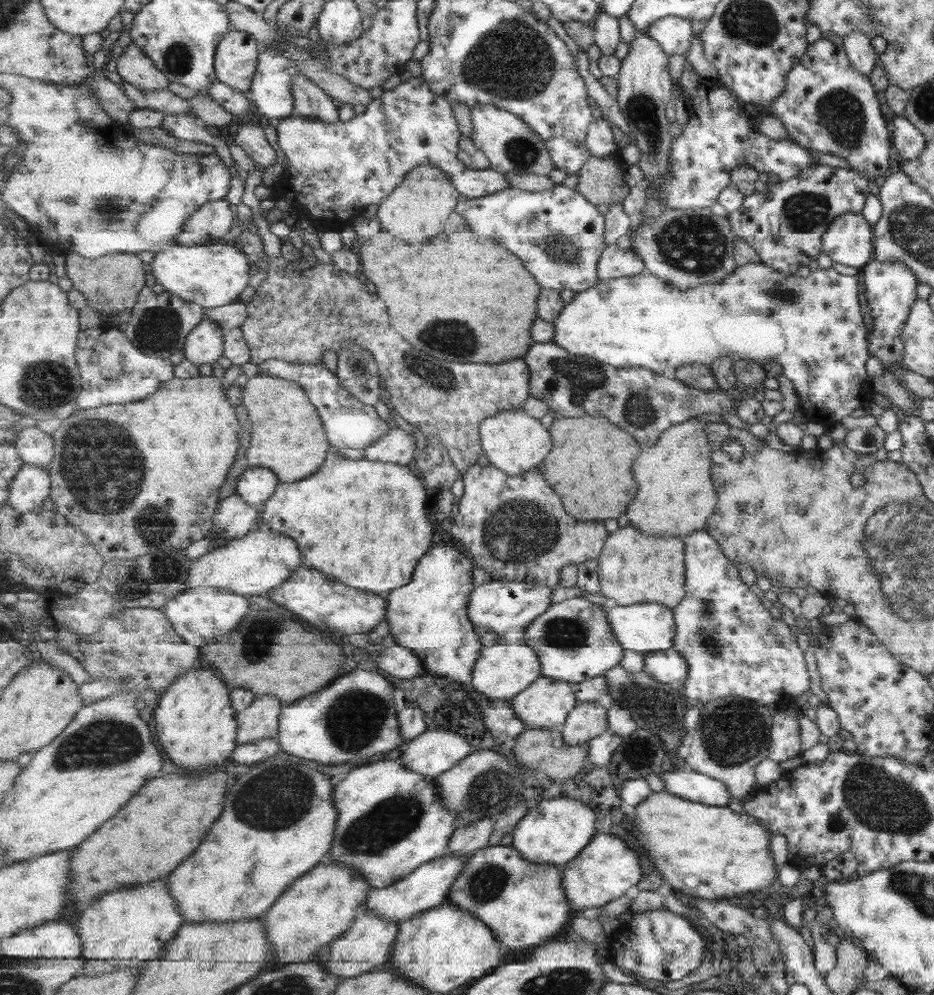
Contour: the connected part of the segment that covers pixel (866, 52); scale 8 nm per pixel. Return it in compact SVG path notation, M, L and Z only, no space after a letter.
M852 30L842 40L842 49L845 51L849 64L863 76L868 76L876 63L876 54L873 53L870 39L860 30Z

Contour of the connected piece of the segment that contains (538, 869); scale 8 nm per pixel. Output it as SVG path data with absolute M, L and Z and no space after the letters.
M511 844L489 845L472 855L455 879L448 899L476 914L509 950L550 942L577 914L563 888L562 868L529 862Z

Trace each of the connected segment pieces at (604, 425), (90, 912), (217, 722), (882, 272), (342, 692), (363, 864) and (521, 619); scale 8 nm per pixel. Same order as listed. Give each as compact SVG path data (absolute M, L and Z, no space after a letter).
M555 416L549 427L551 442L555 443L553 450L536 468L543 472L543 478L551 488L555 488L555 493L563 498L563 506L571 516L580 520L597 518L597 480L599 480L599 520L623 516L639 490L639 484L635 482L631 472L633 462L641 452L639 442L625 430L611 424L607 418L597 416L565 420L559 418L561 417Z
M159 880L131 890L102 893L82 909L75 926L83 945L81 957L84 965L79 977L114 970L137 971L146 965L147 960L159 958L165 942L175 938L177 930L185 924L185 918L179 914L178 904L167 886L166 880Z
M195 666L187 674L179 676L165 692L159 695L153 714L155 733L161 748L181 768L211 770L233 758L237 748L237 710L231 700L231 690L216 668Z
M871 259L863 270L863 286L865 300L870 308L873 329L866 334L867 352L878 358L887 370L895 370L900 366L903 354L903 343L900 337L904 322L907 320L910 306L917 299L915 286L918 282L911 270L902 262L876 262Z
M354 668L319 692L284 705L277 736L283 752L321 764L343 764L373 754L385 756L381 752L396 750L407 740L401 736L393 689L384 673Z
M391 756L393 760L381 760L371 766L352 770L349 775L334 786L334 805L339 811L335 829L331 859L335 863L353 868L375 888L387 888L403 880L419 866L435 858L444 856L448 844L458 826L458 812L448 810L442 802L436 777L423 776L409 770L401 756Z
M489 580L481 586L475 586L471 594L471 602L469 602L469 619L475 626L493 628L497 634L507 634L513 628L528 627L553 606L551 604L552 590L529 582Z

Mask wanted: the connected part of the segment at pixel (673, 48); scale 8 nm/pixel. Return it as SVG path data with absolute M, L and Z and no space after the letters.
M678 16L665 17L652 22L647 29L648 35L659 42L667 56L673 54L683 56L689 52L693 43L691 19Z

